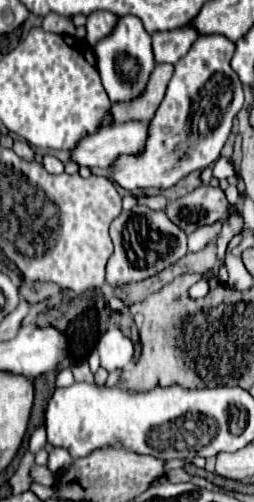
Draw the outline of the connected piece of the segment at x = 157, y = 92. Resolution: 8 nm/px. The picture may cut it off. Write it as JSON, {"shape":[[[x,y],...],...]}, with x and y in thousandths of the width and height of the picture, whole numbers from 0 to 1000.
{"shape":[[[614,127],[598,151],[591,151],[591,163],[575,171],[575,183],[543,195],[543,199],[520,199],[512,207],[441,207],[441,231],[457,243],[504,243],[504,239],[559,239],[559,243],[583,243],[606,235],[646,187],[654,187],[654,167],[669,163],[669,151],[685,143],[685,131],[677,127]]]}

